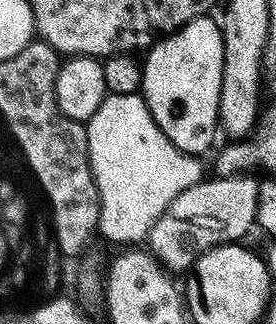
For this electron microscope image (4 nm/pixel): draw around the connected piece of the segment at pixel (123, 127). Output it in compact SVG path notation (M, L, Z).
M140 94L106 95L99 110L95 110L95 114L87 121L87 127L89 161L101 199L100 235L121 243L121 246L144 241L151 226L155 226L155 222L163 214L163 210L167 210L171 201L179 194L183 194L187 186L195 186L203 179L200 164L202 161L196 156L189 156L170 142L167 134L159 130L155 118L151 118L145 97Z

